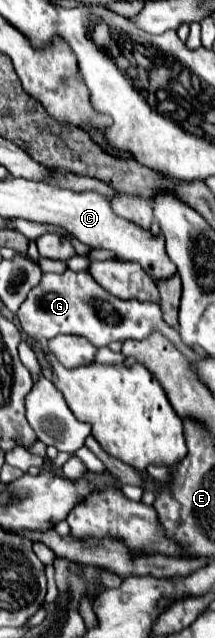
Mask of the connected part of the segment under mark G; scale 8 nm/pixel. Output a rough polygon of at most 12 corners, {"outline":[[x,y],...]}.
{"outline":[[88,272],[42,274],[18,310],[38,342],[166,336],[199,356],[160,306],[122,300]]}

